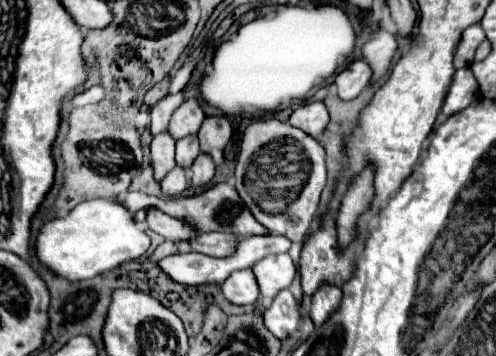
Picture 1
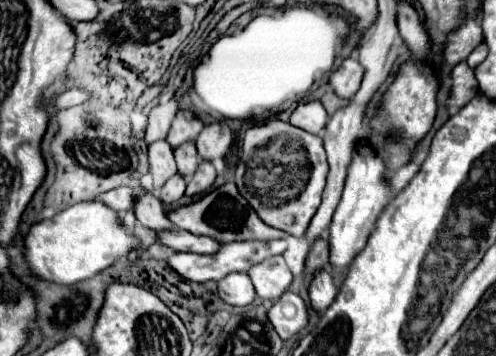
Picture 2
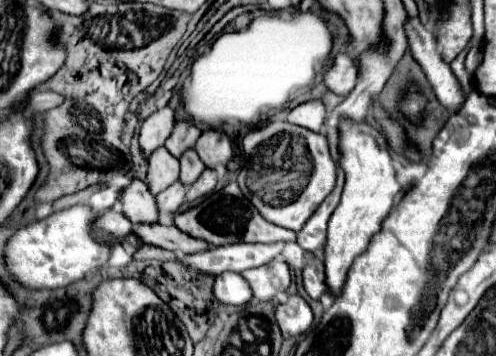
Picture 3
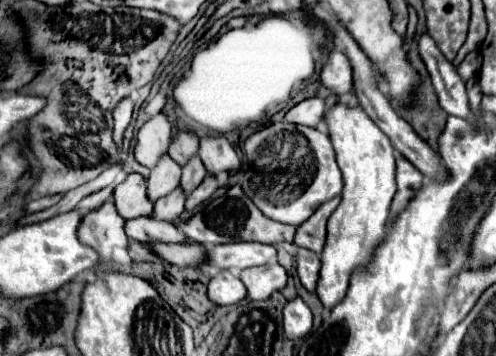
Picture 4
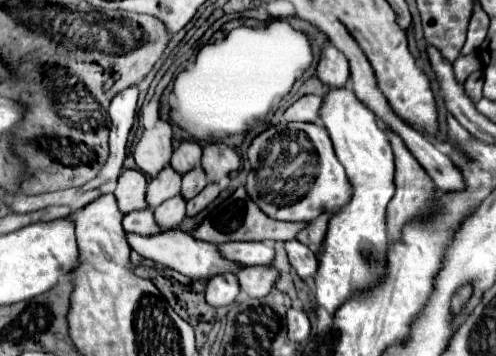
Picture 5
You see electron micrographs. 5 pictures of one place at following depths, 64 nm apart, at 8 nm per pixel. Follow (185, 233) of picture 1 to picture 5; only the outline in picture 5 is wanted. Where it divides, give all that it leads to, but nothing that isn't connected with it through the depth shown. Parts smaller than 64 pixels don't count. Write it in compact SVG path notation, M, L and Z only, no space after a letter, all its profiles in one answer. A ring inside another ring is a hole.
M124 170L122 176L118 178L116 190L114 190L118 208L122 214L134 212L134 210L144 210L148 208L146 202L146 178L140 170Z

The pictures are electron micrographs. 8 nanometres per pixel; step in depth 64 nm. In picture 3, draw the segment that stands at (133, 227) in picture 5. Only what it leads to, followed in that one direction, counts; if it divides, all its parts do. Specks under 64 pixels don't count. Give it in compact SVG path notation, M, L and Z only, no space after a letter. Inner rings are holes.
M136 224L132 232L142 238L146 244L154 244L172 252L202 252L208 250L210 244L206 240L196 240L188 236L186 232L180 232L176 226L166 226L166 224Z

